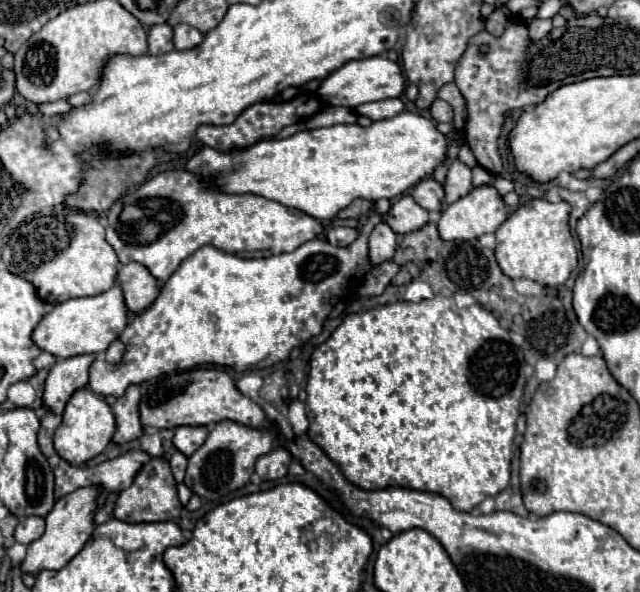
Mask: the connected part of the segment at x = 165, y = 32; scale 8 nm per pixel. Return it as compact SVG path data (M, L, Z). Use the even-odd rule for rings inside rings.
M163 23L163 25L153 25L149 29L149 35L147 35L147 41L149 41L149 53L151 55L161 55L163 51L173 51L173 29Z

